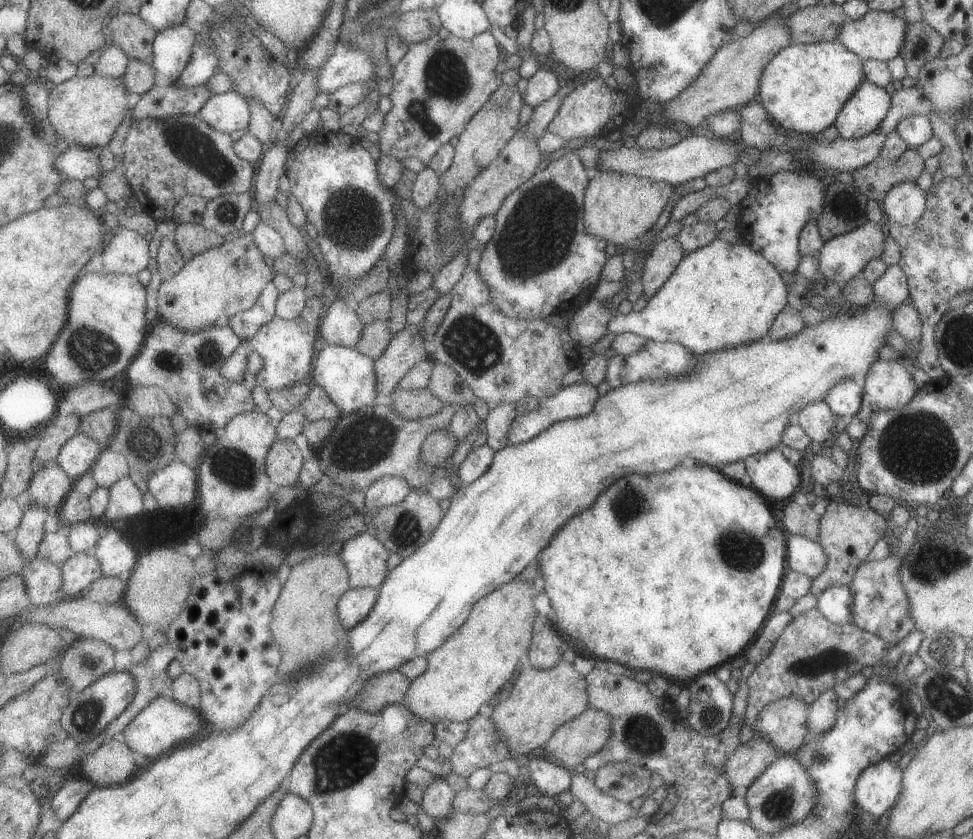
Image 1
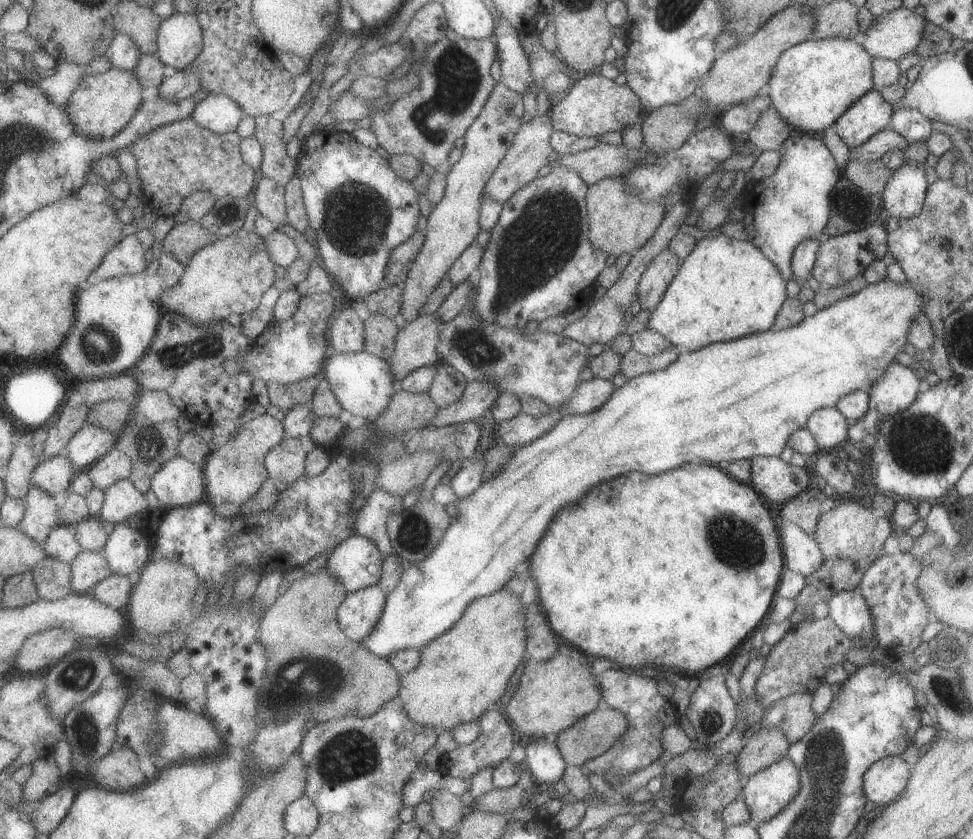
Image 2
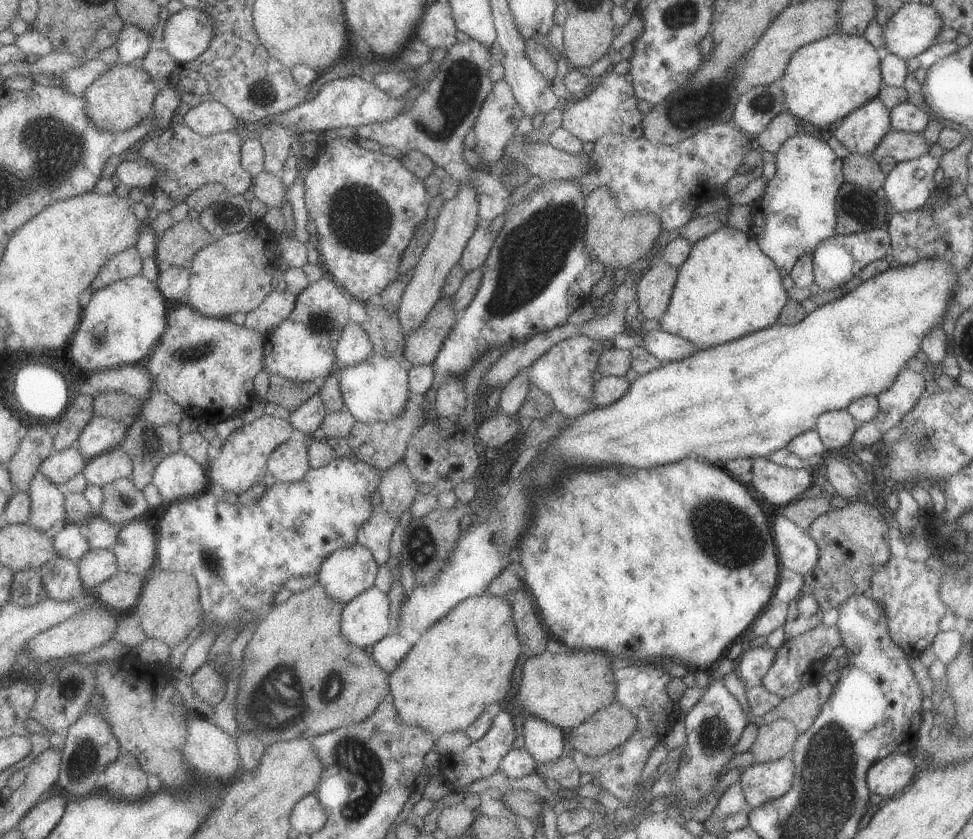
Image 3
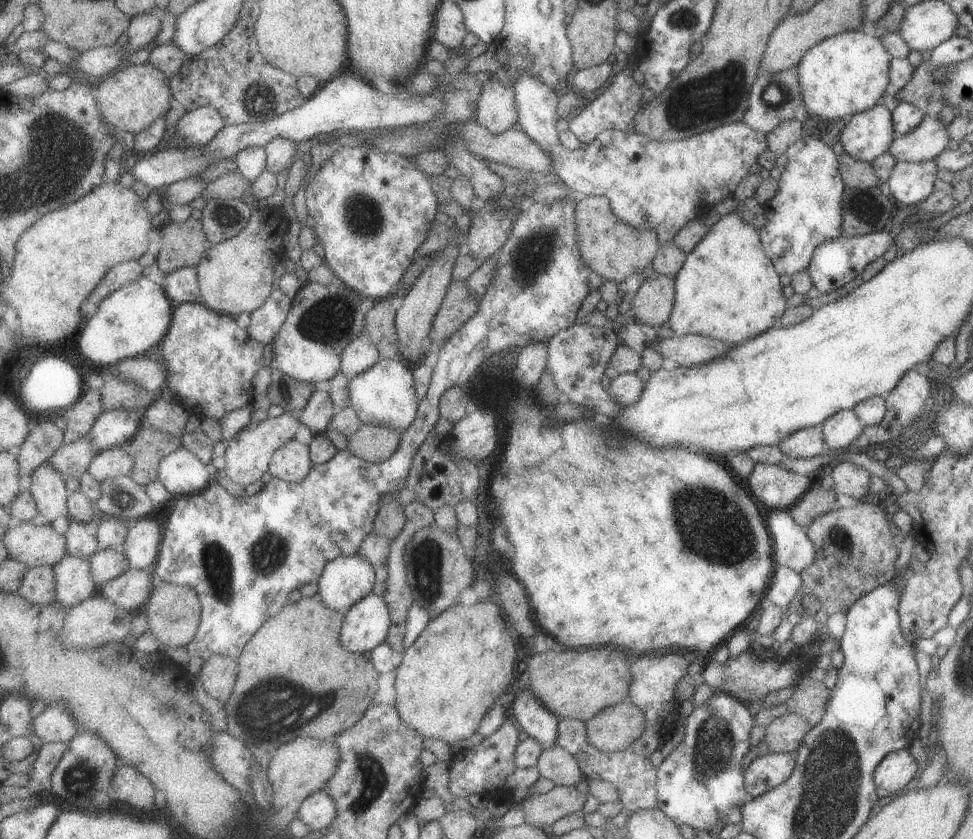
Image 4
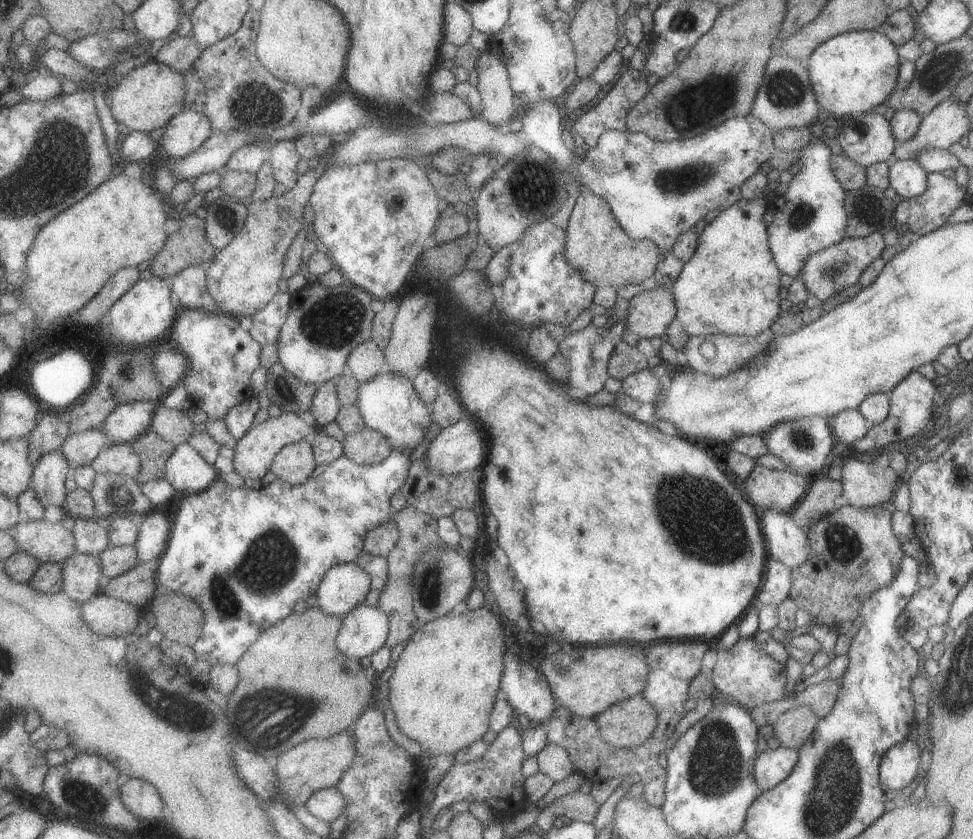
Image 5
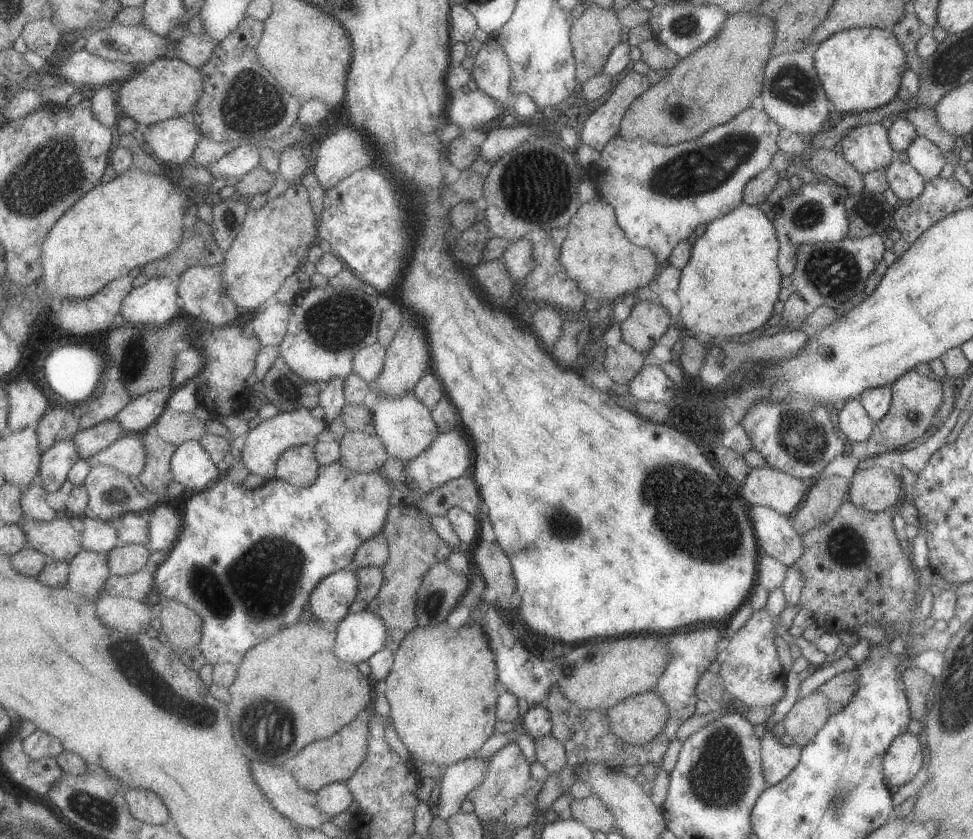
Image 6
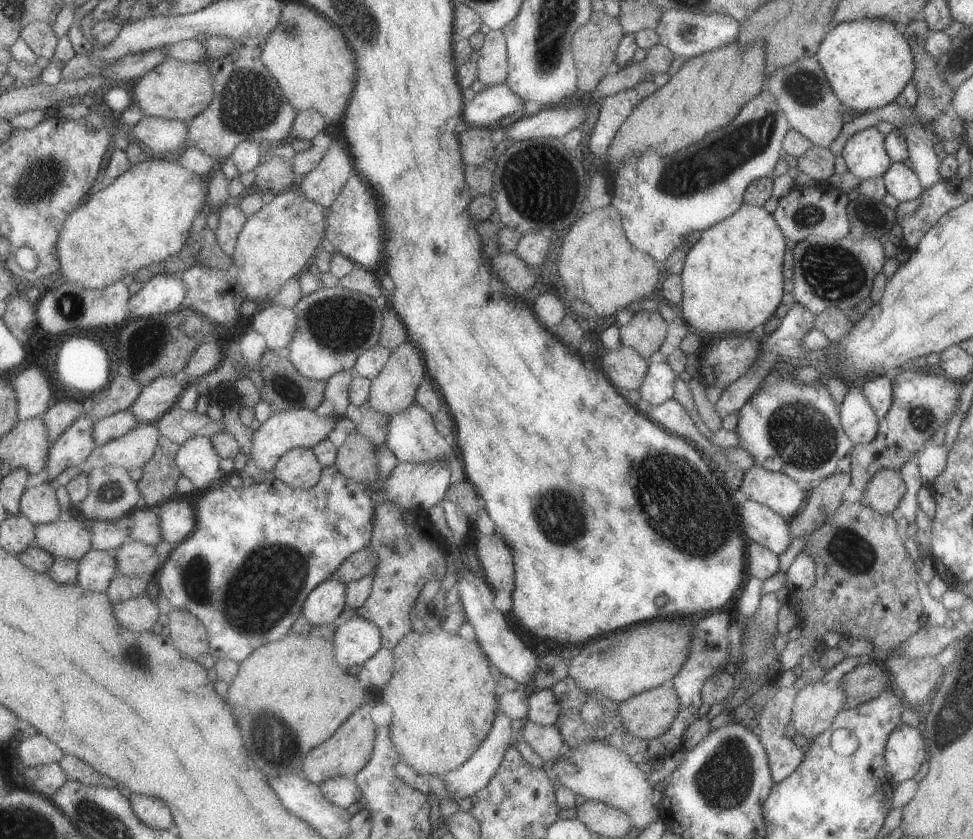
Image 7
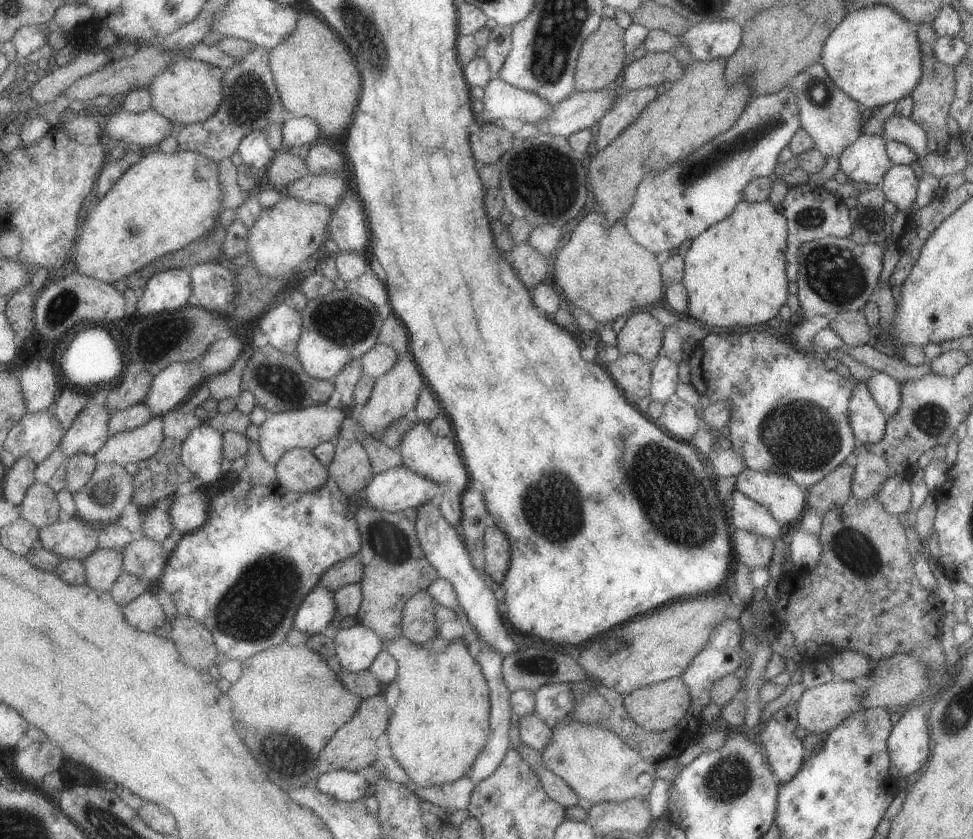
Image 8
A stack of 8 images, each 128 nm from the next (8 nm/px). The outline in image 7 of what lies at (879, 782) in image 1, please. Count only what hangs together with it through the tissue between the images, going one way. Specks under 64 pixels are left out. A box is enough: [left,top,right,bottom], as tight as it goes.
[884,723,926,784]

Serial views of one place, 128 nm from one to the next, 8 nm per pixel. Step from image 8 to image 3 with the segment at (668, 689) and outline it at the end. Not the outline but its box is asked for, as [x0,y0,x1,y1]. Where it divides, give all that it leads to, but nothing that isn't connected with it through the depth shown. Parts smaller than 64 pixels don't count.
[567,701,636,755]

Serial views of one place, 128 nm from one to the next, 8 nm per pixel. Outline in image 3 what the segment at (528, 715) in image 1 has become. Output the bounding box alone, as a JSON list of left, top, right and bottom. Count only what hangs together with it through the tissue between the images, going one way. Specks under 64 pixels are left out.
[519,649,616,730]

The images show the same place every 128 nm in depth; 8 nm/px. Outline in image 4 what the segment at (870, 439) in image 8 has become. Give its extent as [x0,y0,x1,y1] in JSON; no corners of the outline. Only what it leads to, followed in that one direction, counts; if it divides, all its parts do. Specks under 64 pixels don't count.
[820,409,863,452]

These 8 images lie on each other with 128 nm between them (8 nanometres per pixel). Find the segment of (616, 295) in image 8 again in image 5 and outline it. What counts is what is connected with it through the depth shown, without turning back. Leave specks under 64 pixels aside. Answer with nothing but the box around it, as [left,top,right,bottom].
[566,185,660,290]

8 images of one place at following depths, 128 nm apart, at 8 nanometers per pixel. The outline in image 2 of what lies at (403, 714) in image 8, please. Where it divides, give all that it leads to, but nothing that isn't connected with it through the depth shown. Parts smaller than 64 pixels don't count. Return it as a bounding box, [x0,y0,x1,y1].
[398,588,529,732]

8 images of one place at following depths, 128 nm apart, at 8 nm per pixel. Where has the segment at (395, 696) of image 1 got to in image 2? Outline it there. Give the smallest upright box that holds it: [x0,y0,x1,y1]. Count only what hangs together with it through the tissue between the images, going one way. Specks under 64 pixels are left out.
[255,566,402,734]

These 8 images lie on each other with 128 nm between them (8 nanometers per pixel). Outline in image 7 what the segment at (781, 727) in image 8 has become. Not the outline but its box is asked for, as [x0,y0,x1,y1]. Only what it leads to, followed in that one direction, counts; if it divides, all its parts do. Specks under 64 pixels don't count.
[757,686,805,783]

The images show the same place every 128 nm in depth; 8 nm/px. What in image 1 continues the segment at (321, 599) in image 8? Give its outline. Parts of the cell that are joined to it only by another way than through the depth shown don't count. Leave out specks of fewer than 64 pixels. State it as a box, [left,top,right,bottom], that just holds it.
[339,531,391,588]

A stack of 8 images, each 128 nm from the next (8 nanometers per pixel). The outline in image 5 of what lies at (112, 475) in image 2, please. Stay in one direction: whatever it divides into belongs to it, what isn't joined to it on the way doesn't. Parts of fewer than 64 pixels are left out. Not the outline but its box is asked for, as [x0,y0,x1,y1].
[92,444,143,479]

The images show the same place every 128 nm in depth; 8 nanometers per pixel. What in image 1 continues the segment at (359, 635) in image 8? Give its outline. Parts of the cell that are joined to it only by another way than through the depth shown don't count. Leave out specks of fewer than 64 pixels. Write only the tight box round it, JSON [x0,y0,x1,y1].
[338,588,381,630]

